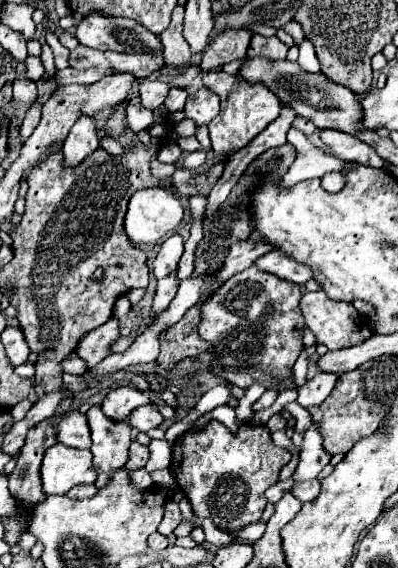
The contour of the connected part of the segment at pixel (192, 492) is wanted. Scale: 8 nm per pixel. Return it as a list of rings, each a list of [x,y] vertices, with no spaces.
[[[209,421],[201,429],[185,431],[173,443],[169,471],[197,517],[209,517],[217,527],[233,533],[243,525],[259,521],[267,505],[265,489],[277,483],[277,475],[289,459],[291,453],[273,443],[265,425],[243,423],[237,433],[231,433],[223,423]]]

